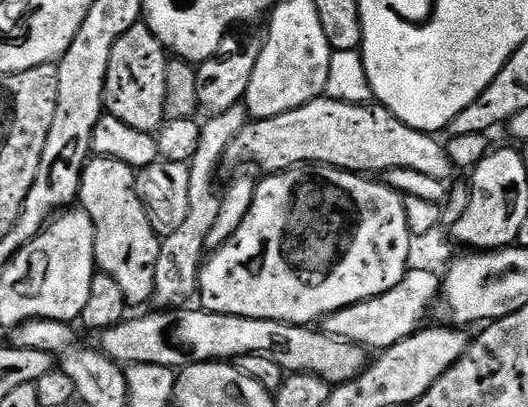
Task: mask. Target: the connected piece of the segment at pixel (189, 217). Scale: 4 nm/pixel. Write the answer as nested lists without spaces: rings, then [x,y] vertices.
[[[241,104],[226,112],[211,115],[208,122],[201,125],[198,149],[189,162],[190,172],[190,210],[186,214],[185,223],[172,232],[170,236],[161,239],[158,262],[155,264],[154,292],[151,305],[156,310],[174,310],[197,297],[200,288],[200,268],[204,263],[205,238],[210,234],[221,211],[221,197],[214,190],[214,180],[221,165],[223,156],[234,137],[242,130],[248,121],[247,110]]]

